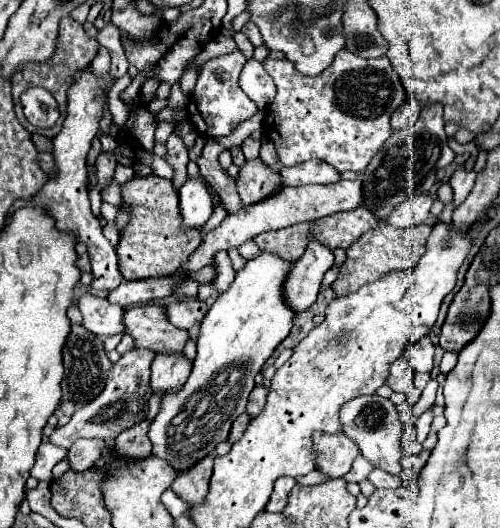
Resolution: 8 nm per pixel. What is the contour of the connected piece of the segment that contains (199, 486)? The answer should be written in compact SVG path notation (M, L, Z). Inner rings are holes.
M207 455L207 459L199 461L195 467L191 467L191 471L181 473L175 483L171 485L171 489L175 493L179 493L189 505L201 503L203 495L207 495L207 487L209 487L209 479L213 473L213 455Z

